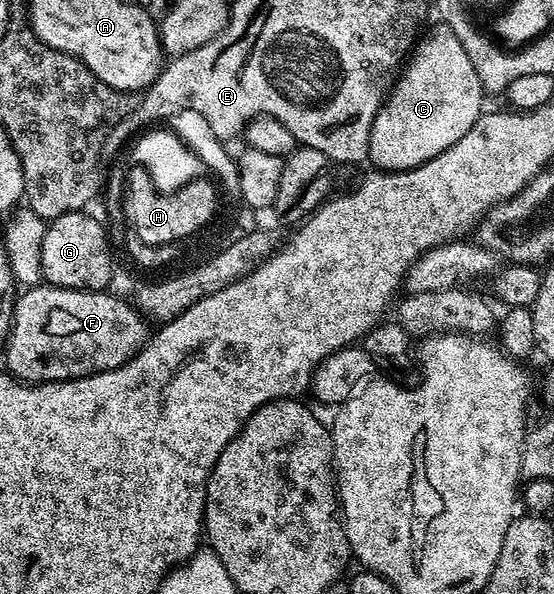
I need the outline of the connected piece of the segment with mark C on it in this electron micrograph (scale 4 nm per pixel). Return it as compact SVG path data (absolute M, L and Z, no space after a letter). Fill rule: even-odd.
M436 24L437 27L416 44L413 52L408 56L393 88L388 92L383 106L377 111L373 119L373 127L369 131L369 151L367 156L370 164L379 171L398 171L401 169L416 169L417 166L425 164L429 159L441 155L473 123L477 123L479 114L484 112L485 94L483 84L469 60L465 55L465 47L461 47L461 39L453 35L453 31L445 24Z

